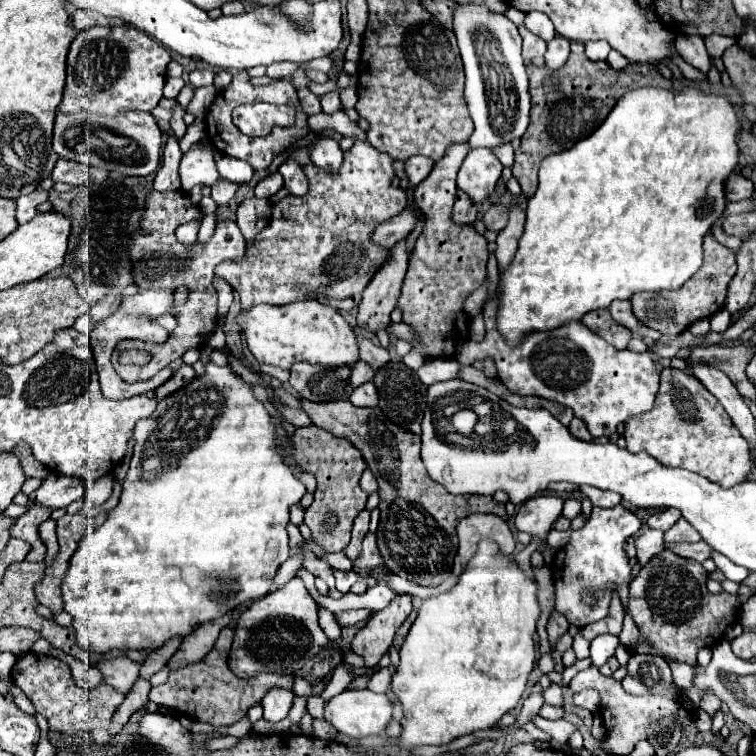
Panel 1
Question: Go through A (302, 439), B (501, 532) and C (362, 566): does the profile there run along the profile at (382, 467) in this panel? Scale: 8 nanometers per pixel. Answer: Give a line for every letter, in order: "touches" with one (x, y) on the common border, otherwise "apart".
A: touches (345, 439)
B: touches (460, 521)
C: touches (378, 549)

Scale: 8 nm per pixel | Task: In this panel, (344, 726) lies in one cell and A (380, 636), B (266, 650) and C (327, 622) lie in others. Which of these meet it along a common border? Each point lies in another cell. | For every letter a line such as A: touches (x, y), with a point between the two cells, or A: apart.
A: apart
B: apart
C: apart

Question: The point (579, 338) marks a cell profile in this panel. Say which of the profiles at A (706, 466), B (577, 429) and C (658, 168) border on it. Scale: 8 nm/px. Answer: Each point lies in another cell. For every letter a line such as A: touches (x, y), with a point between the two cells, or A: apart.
A: touches (653, 402)
B: touches (585, 425)
C: touches (526, 333)

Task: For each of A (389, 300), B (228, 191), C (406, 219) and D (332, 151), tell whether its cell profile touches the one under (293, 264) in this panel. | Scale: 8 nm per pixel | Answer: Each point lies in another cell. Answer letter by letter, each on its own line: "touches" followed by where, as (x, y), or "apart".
A: touches (375, 271)
B: apart
C: touches (380, 223)
D: touches (328, 171)

